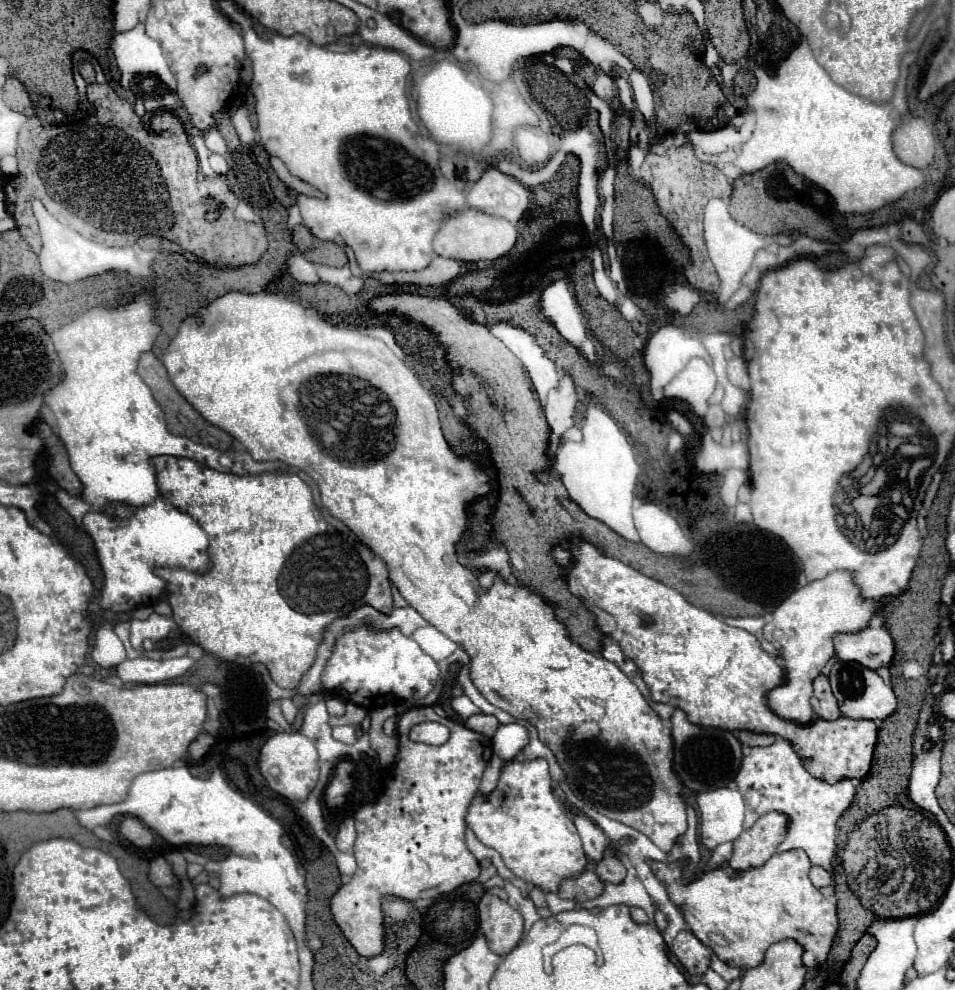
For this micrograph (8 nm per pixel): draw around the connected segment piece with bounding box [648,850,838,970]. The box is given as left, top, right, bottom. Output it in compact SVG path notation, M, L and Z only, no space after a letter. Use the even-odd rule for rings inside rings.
M804 850L778 852L764 866L748 868L746 872L732 870L730 864L726 862L720 868L706 870L700 878L696 878L692 882L684 880L684 864L686 862L688 860L672 862L672 864L666 864L666 862L648 862L648 864L652 866L654 876L666 886L670 900L682 912L692 934L700 942L710 946L722 962L726 962L730 966L744 968L744 970L754 968L762 962L764 950L768 950L768 946L776 944L780 940L786 940L786 938L796 938L804 946L804 964L806 966L814 968L814 966L822 966L826 962L826 956L830 952L830 946L832 946L836 930L838 930L836 904L828 902L820 894L820 890L810 882L808 870L812 864L810 864L810 858L804 854Z

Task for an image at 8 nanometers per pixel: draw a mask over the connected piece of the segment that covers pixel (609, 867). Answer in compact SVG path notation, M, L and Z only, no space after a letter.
M606 850L604 858L596 864L596 874L600 876L602 882L612 882L612 884L622 884L626 878L626 868L610 850Z

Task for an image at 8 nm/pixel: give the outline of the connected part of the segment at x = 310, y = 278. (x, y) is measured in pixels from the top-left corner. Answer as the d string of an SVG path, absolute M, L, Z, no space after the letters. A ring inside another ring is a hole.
M294 252L288 262L286 262L286 270L298 280L298 282L306 282L306 284L316 284L320 282L318 274L316 274L316 266L312 262L308 262L300 252Z

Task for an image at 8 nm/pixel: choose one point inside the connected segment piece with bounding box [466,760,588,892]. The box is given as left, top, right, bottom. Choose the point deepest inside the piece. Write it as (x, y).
(522, 819)

